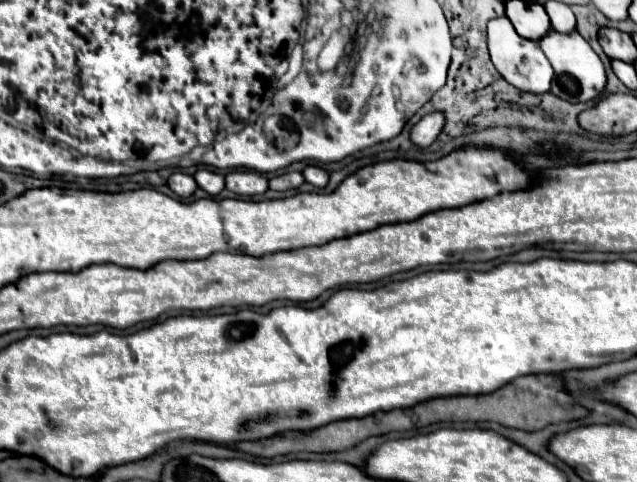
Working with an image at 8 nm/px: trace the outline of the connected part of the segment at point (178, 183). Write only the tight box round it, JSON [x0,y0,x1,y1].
[167,173,197,197]

